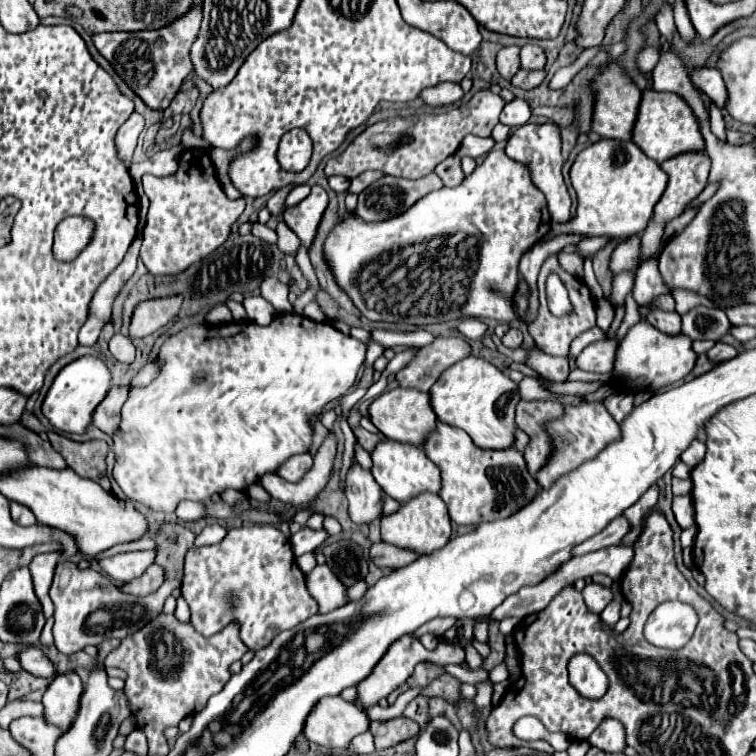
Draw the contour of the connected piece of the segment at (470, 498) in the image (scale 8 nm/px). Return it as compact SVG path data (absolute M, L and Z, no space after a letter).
M437 421L435 431L423 441L423 451L441 469L439 497L445 501L449 517L457 525L479 525L505 519L525 507L539 491L535 477L529 475L525 459L517 449L479 449L465 431L441 421Z

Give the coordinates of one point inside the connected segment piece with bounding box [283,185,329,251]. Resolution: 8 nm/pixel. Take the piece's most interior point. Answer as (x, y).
(304, 219)

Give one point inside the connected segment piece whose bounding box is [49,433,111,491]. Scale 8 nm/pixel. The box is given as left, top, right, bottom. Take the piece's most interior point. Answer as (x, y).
(87, 459)

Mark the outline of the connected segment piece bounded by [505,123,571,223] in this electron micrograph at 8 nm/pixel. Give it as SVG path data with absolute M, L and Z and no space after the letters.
M553 123L547 125L523 125L519 127L507 141L505 153L519 161L525 163L531 171L533 183L537 185L537 189L543 191L543 195L547 197L547 205L553 217L553 223L565 223L571 221L571 197L567 193L563 175L561 175L561 167L563 167L563 157L561 157L561 135L559 135L559 127Z

